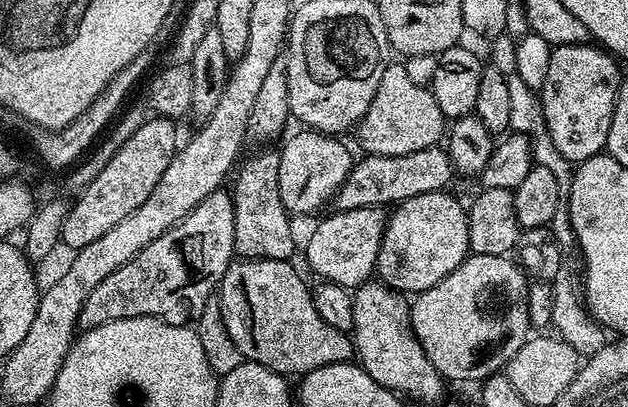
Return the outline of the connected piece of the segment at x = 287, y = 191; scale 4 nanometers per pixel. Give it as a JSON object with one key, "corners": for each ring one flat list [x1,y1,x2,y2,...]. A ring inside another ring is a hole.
{"corners":[[316,131,301,132,305,133,286,136,285,146,279,149,279,195,283,199,283,207,291,215,313,213,328,201,330,204,355,164,355,157,349,154,340,136]]}

